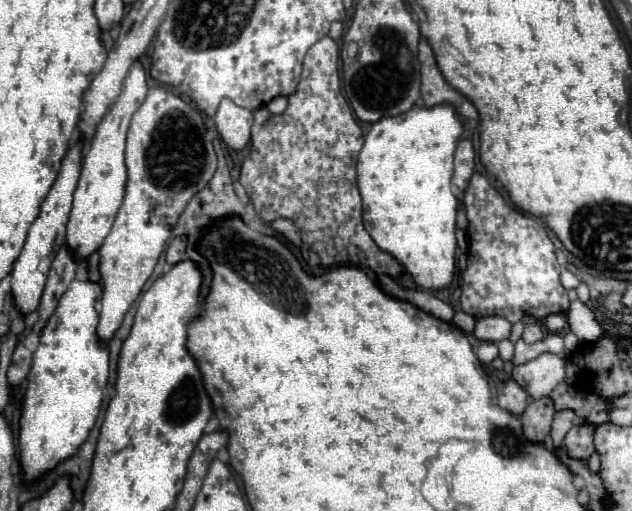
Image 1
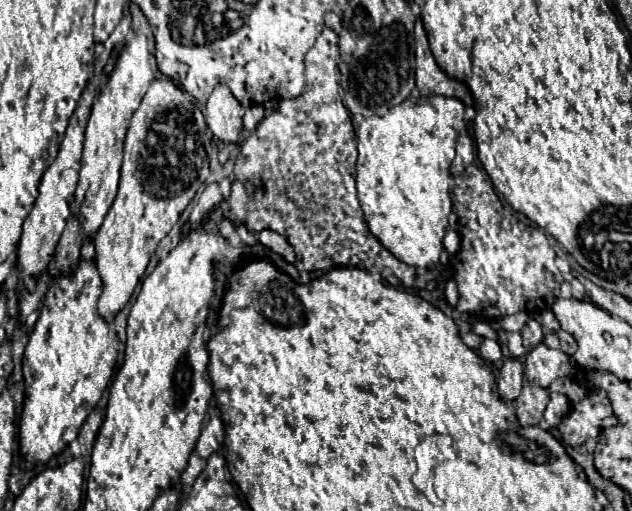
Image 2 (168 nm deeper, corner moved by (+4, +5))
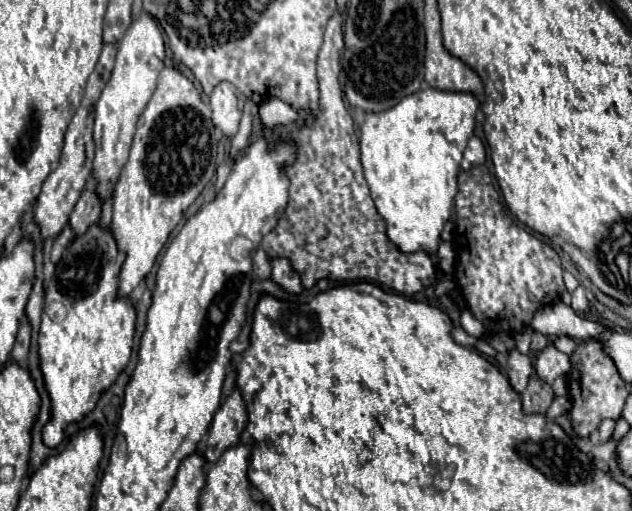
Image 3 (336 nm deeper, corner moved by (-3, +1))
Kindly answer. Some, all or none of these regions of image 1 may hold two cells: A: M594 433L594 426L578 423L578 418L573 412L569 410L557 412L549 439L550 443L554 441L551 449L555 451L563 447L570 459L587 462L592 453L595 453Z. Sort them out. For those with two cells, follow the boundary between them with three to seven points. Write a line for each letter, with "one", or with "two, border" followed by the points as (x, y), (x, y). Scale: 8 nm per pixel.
A: two, border (577, 424), (573, 425), (563, 436), (563, 446)

